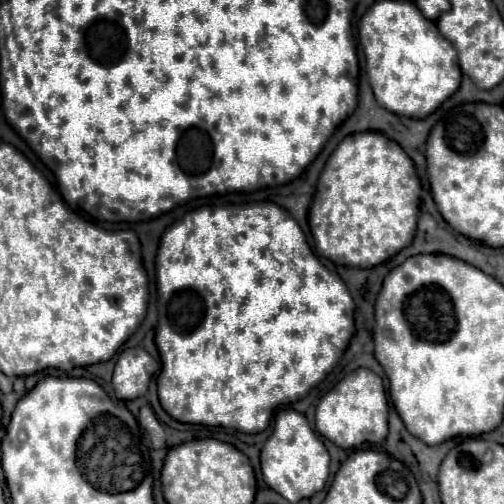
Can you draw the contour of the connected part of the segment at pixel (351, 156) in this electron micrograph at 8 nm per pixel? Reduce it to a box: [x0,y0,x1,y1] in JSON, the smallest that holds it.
[310,131,422,269]

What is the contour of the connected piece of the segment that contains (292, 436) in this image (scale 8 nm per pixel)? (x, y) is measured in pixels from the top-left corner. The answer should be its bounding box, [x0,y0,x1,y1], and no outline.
[260,409,330,503]

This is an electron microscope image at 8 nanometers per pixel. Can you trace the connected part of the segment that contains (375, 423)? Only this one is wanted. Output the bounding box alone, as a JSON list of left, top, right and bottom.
[316,369,388,449]

